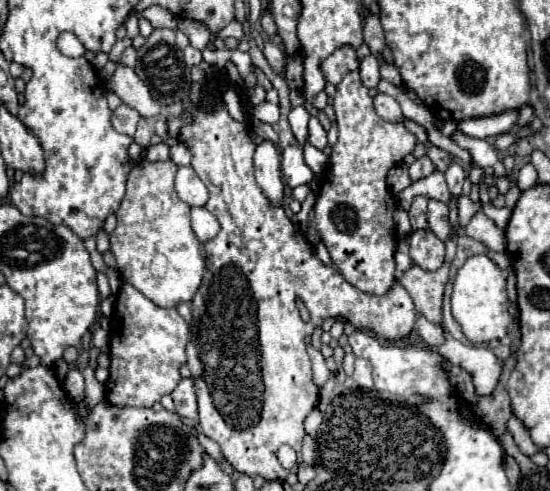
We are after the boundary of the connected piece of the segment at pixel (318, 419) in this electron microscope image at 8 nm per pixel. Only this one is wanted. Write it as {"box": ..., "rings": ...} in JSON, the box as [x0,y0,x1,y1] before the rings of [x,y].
{"box":[304,407,323,438],"rings":[[[316,407],[305,419],[304,428],[305,432],[310,435],[312,438],[317,437],[317,432],[320,428],[320,424],[322,424],[323,414]]]}

